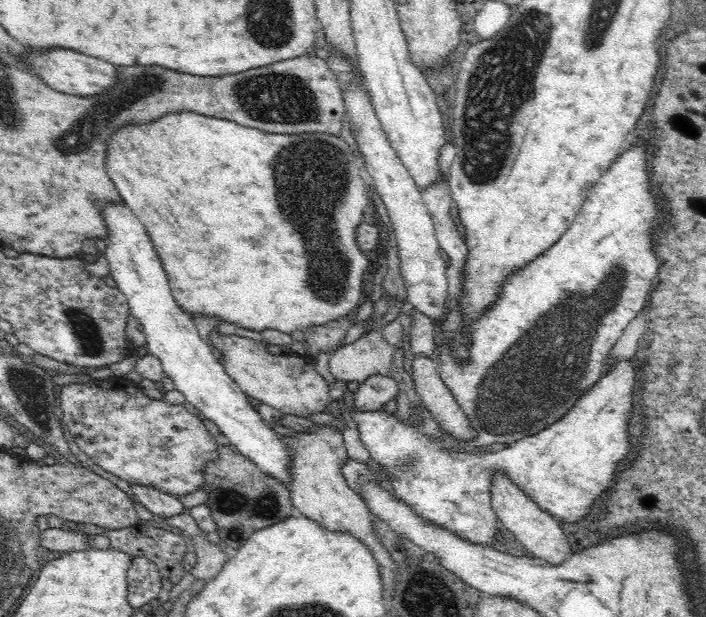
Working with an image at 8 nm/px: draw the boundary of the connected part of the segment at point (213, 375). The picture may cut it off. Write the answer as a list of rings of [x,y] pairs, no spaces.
[[[120,202],[120,206],[108,206],[108,238],[106,251],[102,256],[110,262],[108,276],[114,276],[120,292],[124,293],[132,314],[140,320],[150,342],[148,353],[159,359],[163,372],[166,372],[168,385],[188,398],[207,421],[216,423],[236,449],[252,461],[268,477],[276,476],[286,486],[290,486],[290,451],[275,433],[274,428],[266,424],[258,410],[251,405],[249,396],[234,382],[225,371],[220,359],[212,353],[213,347],[202,338],[192,316],[187,316],[173,300],[165,270],[160,270],[160,258],[152,250],[152,240],[144,234],[140,220]]]

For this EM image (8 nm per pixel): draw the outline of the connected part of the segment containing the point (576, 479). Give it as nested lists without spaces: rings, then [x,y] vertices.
[[[622,364],[622,366],[612,366],[608,372],[606,372],[606,378],[596,386],[596,382],[592,382],[592,386],[588,386],[588,390],[580,390],[580,394],[576,394],[576,398],[572,398],[572,402],[568,402],[568,410],[564,410],[564,414],[560,414],[560,418],[556,418],[556,422],[548,422],[548,426],[540,426],[540,430],[532,430],[532,434],[524,434],[524,438],[516,438],[516,442],[506,448],[504,452],[498,452],[498,454],[488,454],[486,451],[486,456],[482,456],[482,450],[480,451],[458,451],[456,453],[450,453],[448,450],[441,449],[439,446],[435,446],[435,442],[428,440],[423,434],[417,433],[416,428],[410,423],[406,423],[396,415],[396,413],[386,411],[386,409],[380,409],[372,412],[364,412],[352,415],[352,418],[356,421],[359,428],[359,438],[363,442],[366,450],[370,453],[370,457],[375,460],[376,463],[381,464],[385,468],[388,476],[391,476],[390,485],[394,490],[394,493],[398,498],[404,500],[408,503],[418,515],[426,517],[426,519],[431,520],[435,524],[446,528],[447,530],[452,530],[456,532],[456,536],[466,538],[472,541],[472,544],[488,544],[496,534],[496,528],[498,526],[498,520],[496,520],[496,513],[494,512],[492,504],[490,504],[490,478],[494,476],[494,472],[507,472],[509,474],[510,481],[516,482],[527,496],[530,496],[541,509],[545,512],[552,512],[556,516],[560,516],[560,522],[568,520],[578,520],[580,516],[584,516],[588,510],[590,510],[590,502],[594,498],[598,498],[606,488],[608,484],[612,484],[616,478],[614,478],[614,470],[618,466],[618,462],[624,458],[624,454],[628,454],[628,414],[630,414],[630,408],[633,408],[633,399],[635,394],[636,383],[639,382],[640,372],[634,372],[634,368],[630,364]]]

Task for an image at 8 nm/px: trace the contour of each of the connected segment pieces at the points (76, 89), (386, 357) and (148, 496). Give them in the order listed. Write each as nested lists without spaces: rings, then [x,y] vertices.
[[[26,50],[26,58],[32,58],[32,69],[34,74],[40,74],[40,78],[48,86],[52,87],[52,90],[57,90],[64,94],[78,95],[79,97],[93,97],[98,96],[98,92],[104,92],[106,88],[110,88],[114,82],[116,82],[116,68],[104,60],[98,60],[98,58],[90,58],[90,56],[84,56],[84,54],[76,54],[74,50],[48,50],[48,54],[28,54]]]
[[[379,325],[371,335],[332,351],[329,367],[338,380],[347,382],[364,382],[376,373],[390,375],[395,349],[386,342]]]
[[[132,485],[132,491],[138,501],[154,516],[167,517],[187,510],[176,496],[161,493],[161,490],[150,486]]]

